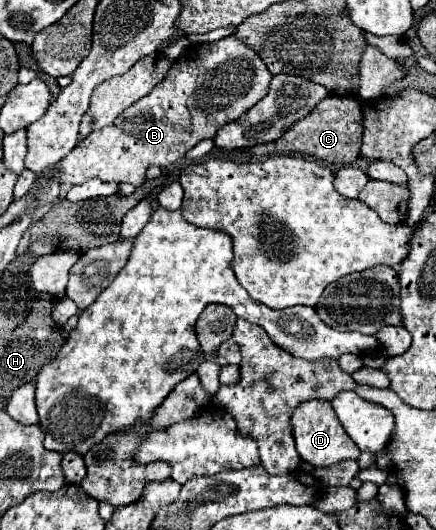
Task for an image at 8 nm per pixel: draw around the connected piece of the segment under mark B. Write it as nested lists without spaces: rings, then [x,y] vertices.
[[[235,36],[211,44],[193,44],[175,60],[163,82],[121,112],[113,124],[93,130],[63,158],[59,180],[83,184],[99,178],[113,184],[129,182],[141,186],[147,180],[149,166],[165,170],[183,158],[199,140],[213,138],[217,128],[253,108],[269,92],[271,78],[273,74],[263,60]]]

